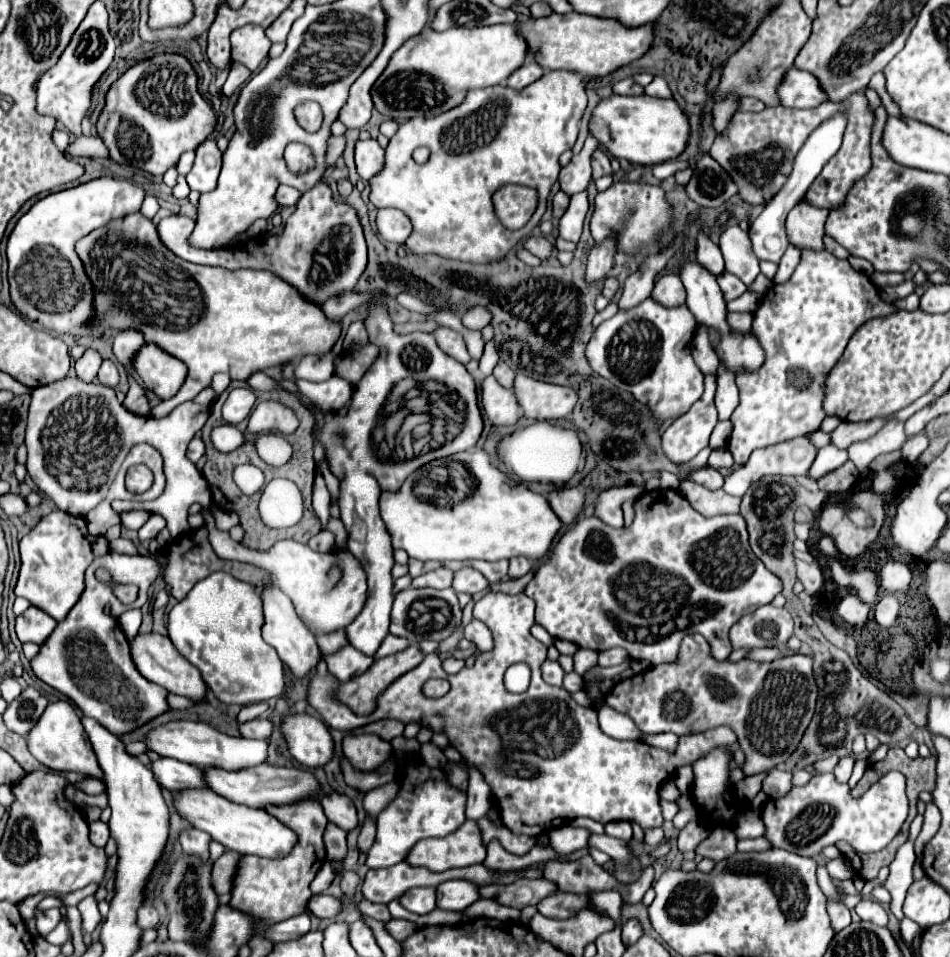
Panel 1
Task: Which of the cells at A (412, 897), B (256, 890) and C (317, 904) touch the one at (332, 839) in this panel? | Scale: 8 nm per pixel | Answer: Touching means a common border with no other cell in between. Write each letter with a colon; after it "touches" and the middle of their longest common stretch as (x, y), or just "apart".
A: apart
B: touches (323, 842)
C: apart

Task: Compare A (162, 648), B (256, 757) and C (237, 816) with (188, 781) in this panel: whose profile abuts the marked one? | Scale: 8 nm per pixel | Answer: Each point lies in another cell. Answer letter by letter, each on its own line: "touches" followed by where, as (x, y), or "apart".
A: apart
B: touches (184, 762)
C: touches (191, 788)

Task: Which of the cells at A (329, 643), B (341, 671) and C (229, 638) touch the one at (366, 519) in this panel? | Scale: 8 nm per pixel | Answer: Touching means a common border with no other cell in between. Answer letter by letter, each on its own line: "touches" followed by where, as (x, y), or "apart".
A: touches (346, 636)
B: touches (360, 651)
C: apart

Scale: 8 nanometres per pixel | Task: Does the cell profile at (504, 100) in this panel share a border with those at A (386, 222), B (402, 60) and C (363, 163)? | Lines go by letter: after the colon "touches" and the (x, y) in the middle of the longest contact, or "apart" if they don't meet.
A: touches (406, 216)
B: touches (455, 106)
C: touches (380, 169)

